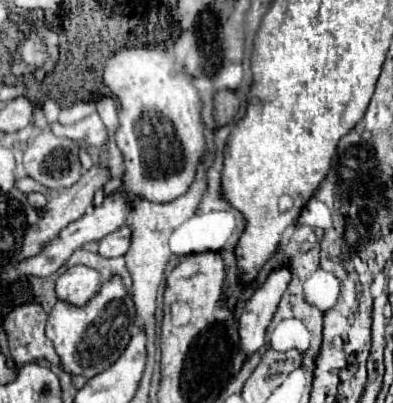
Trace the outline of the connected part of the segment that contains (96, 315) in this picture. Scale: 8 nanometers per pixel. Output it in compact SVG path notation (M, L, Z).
M118 276L104 282L98 296L94 296L86 306L72 306L70 302L58 300L48 314L46 336L52 340L56 354L60 356L62 370L66 374L80 374L92 378L106 368L110 368L130 342L130 332L136 324L136 310L132 296L124 288Z

